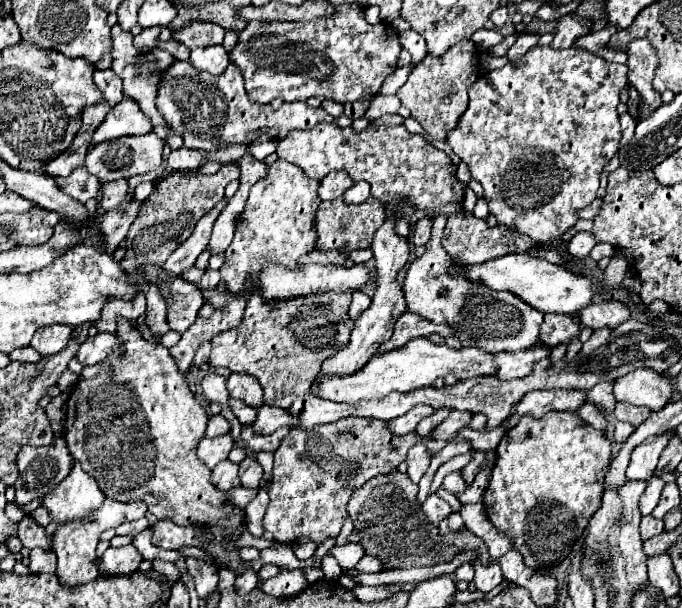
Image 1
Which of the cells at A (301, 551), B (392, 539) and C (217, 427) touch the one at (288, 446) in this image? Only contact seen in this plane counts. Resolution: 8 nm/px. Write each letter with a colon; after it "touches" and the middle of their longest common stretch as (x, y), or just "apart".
A: touches (308, 538)
B: touches (363, 484)
C: apart

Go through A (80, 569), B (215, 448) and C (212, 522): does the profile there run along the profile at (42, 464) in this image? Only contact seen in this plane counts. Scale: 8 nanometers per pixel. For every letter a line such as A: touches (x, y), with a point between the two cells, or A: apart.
A: apart
B: apart
C: touches (67, 446)

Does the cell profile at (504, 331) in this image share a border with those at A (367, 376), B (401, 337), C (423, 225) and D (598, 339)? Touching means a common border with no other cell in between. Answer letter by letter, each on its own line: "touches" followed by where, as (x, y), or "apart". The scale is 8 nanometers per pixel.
A: touches (499, 351)
B: touches (433, 321)
C: touches (431, 231)
D: apart

